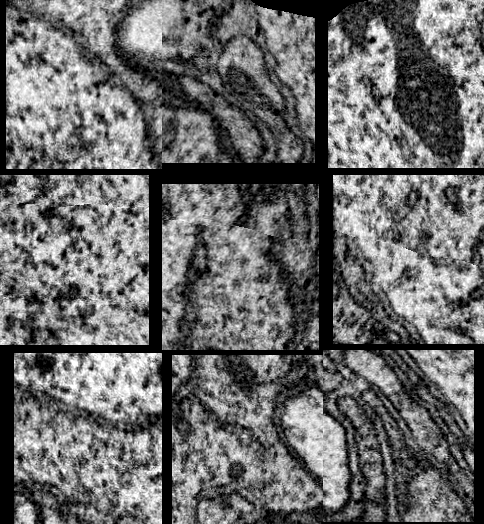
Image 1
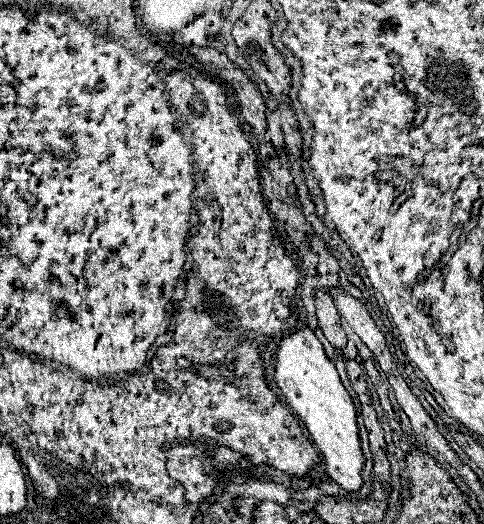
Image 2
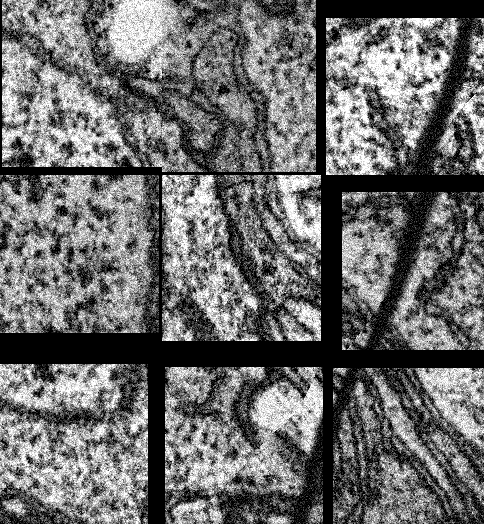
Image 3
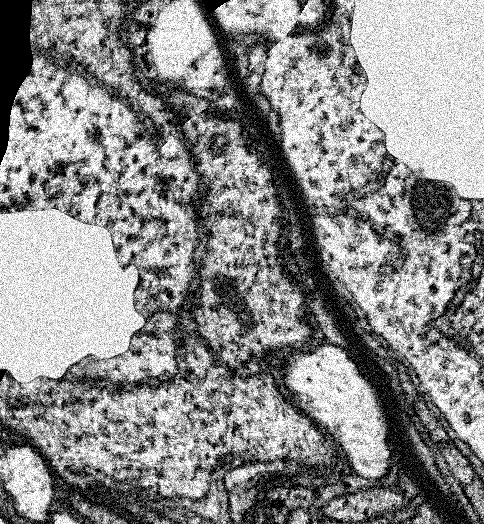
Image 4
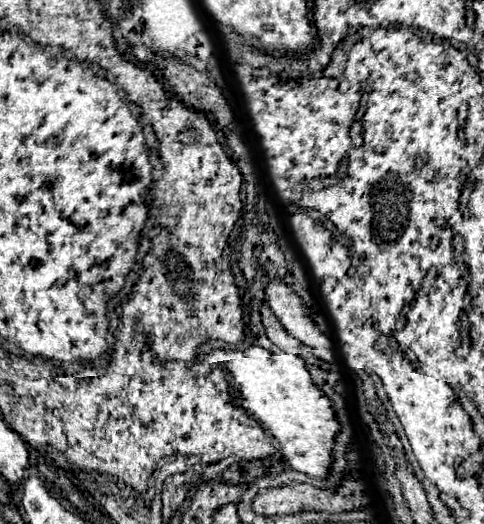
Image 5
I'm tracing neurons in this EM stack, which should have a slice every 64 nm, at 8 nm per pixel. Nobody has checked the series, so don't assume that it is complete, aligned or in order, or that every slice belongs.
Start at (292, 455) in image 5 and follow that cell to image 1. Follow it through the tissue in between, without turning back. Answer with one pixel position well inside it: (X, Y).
(319, 434)

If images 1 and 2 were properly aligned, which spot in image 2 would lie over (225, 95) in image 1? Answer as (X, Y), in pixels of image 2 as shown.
(246, 64)

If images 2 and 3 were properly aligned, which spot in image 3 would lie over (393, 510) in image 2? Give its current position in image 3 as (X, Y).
(370, 515)

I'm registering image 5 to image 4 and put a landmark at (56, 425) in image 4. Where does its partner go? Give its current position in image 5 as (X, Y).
(26, 403)

